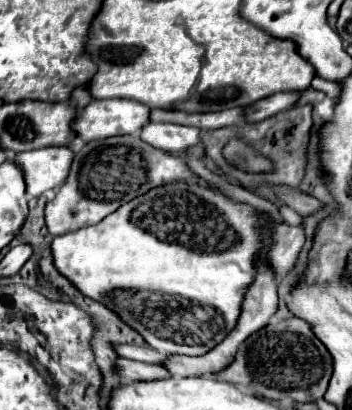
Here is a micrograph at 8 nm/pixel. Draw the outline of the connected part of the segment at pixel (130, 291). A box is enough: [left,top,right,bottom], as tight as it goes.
[50,181,304,355]

